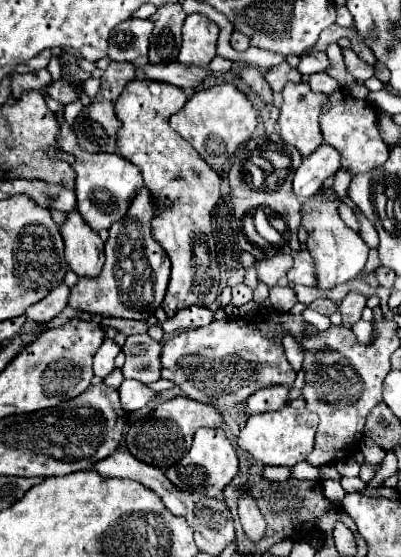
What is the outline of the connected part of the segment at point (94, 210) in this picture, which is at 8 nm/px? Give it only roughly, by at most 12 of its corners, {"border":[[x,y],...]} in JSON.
{"border":[[64,111],[58,147],[76,157],[78,211],[92,229],[126,215],[144,187],[118,153],[80,147]]}

